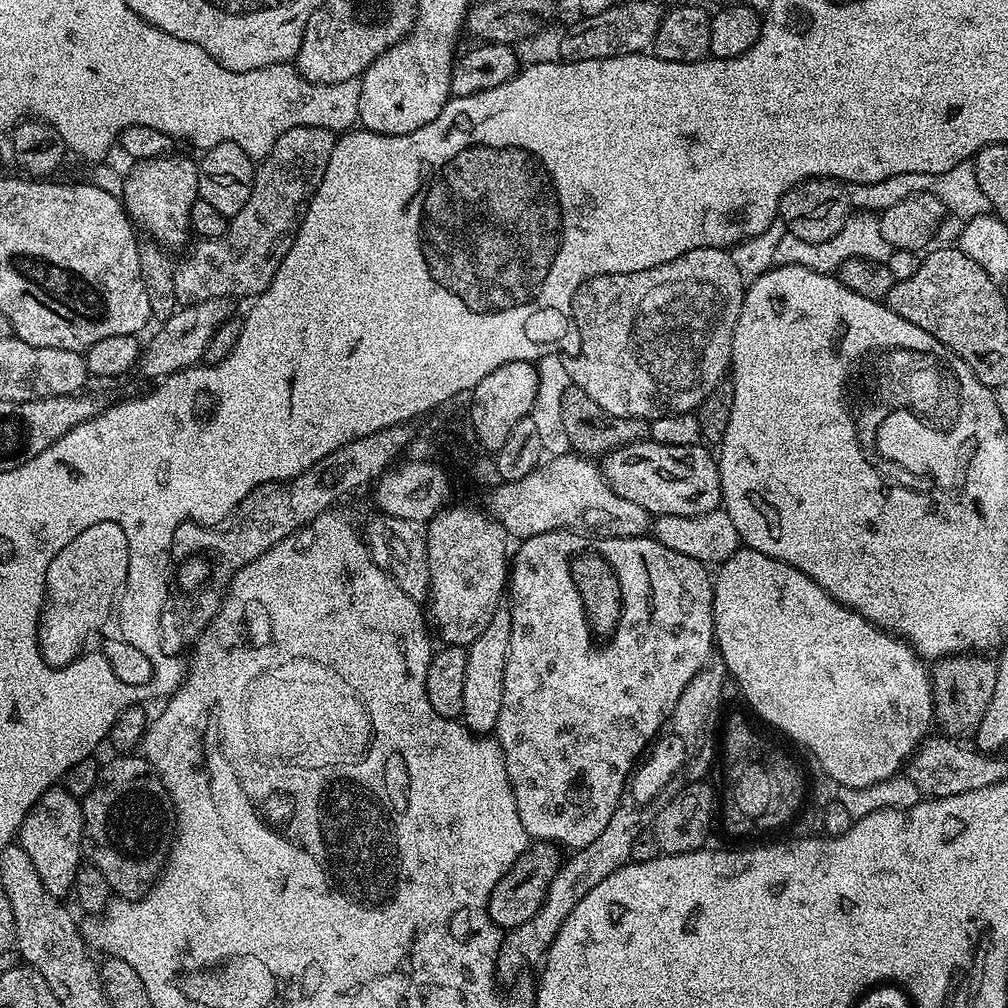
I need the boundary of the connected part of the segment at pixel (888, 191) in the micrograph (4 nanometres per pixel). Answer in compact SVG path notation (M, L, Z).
M965 162L954 166L949 172L943 172L940 176L927 176L921 172L914 174L898 174L886 178L882 182L873 184L848 184L848 203L853 209L879 214L890 206L898 206L906 198L910 198L919 192L932 192L944 203L945 209L956 216L961 216L961 221L973 220L975 216L983 216L989 211L990 205L986 194L982 194L982 186L978 186L976 169L971 163Z

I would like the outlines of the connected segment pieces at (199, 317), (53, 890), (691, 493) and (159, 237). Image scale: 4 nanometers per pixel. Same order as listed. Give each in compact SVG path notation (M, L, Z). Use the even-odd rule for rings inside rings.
M207 300L201 304L185 304L177 307L168 320L159 325L152 341L143 345L138 361L138 372L153 380L173 376L184 368L199 365L204 359L204 351L216 329L229 319L228 300Z
M64 786L49 788L42 797L42 804L46 806L45 816L38 816L32 822L30 820L22 824L18 830L18 842L30 862L34 862L34 870L38 870L48 893L64 898L67 892L69 894L75 889L76 872L82 865L84 809L81 801L71 796Z
M642 438L607 453L602 460L602 471L619 496L642 506L653 517L701 516L717 511L722 504L718 460L707 451L704 446L689 450Z
M169 154L159 156L157 160L133 163L131 167L132 173L122 180L122 205L128 219L161 249L183 249L190 240L190 206L198 199L197 165L193 161L191 164L188 160L179 160L176 154Z

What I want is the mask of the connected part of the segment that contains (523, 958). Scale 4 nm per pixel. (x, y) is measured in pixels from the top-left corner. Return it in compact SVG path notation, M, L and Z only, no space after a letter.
M617 807L607 820L606 828L602 830L602 833L595 838L594 842L590 842L586 847L577 849L571 856L572 860L568 859L561 865L559 871L556 872L555 880L552 881L547 888L547 893L544 895L544 900L540 904L539 912L534 918L530 918L523 923L522 926L518 926L511 929L500 943L500 953L496 958L496 974L501 981L512 980L516 974L523 970L527 964L543 961L548 948L553 944L554 938L557 936L558 930L561 929L562 922L569 917L574 908L578 906L578 902L598 886L598 883L602 882L604 878L608 878L614 870L620 868L626 864L632 855L632 848L636 844L637 840L641 837L640 832L642 826L638 819L634 815L627 812L627 807Z

